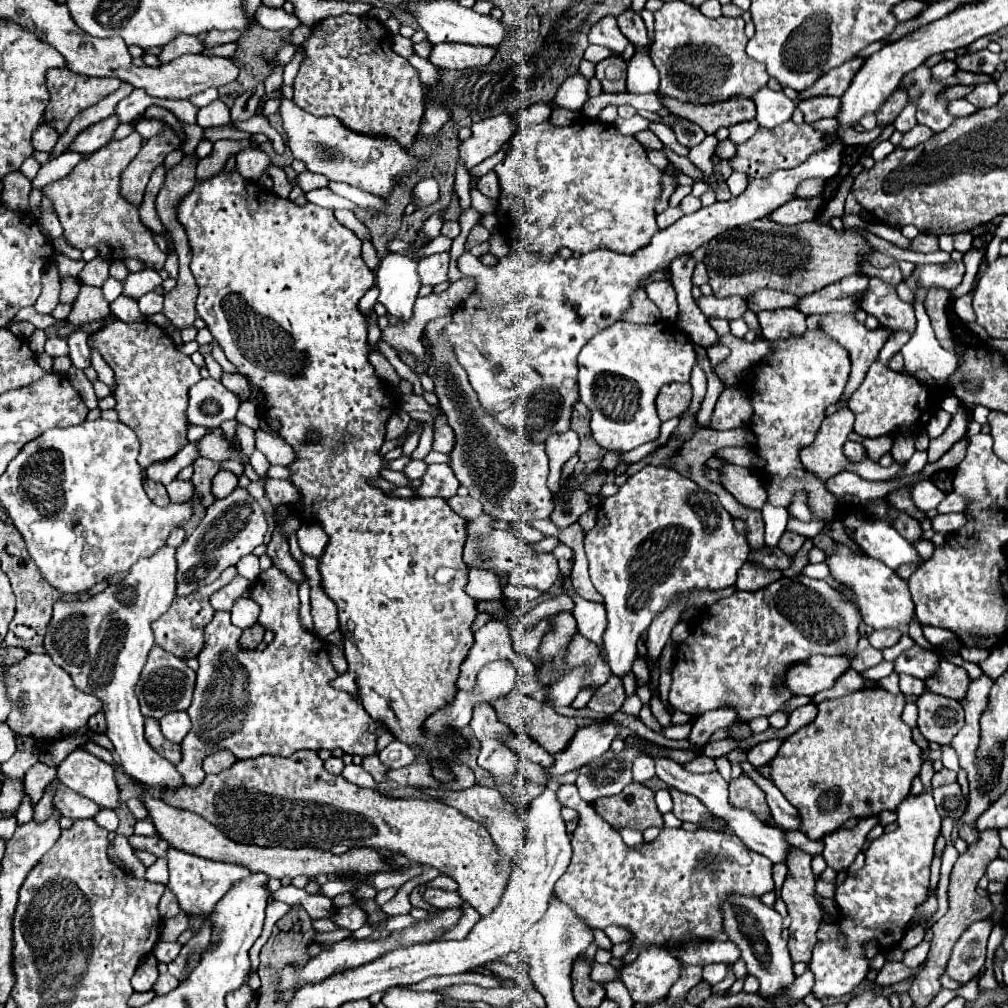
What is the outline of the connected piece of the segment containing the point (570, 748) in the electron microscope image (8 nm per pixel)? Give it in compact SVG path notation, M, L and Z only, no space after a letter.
M609 721L581 727L575 733L575 737L569 741L569 745L555 755L555 765L547 771L551 775L563 775L571 769L591 763L593 759L601 757L611 747L611 743L619 737L621 729L623 725L609 723Z

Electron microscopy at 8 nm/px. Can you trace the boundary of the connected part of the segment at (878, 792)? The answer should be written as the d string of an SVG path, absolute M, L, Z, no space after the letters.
M881 687L855 691L839 699L827 699L819 703L819 713L813 723L801 727L781 743L777 757L769 763L773 769L771 777L787 801L799 809L803 817L801 831L805 835L811 839L821 839L823 835L843 827L849 819L873 817L885 809L895 811L897 805L909 795L911 781L919 775L923 759L921 747L911 737L911 727L907 727L901 719L903 707L903 695L891 695Z

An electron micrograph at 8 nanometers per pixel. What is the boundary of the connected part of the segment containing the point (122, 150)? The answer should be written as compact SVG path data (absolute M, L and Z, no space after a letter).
M133 131L129 137L97 149L93 155L83 159L67 177L53 181L41 189L43 197L53 203L53 209L61 221L65 239L77 247L95 247L107 261L123 261L129 257L149 263L155 271L163 269L167 253L163 253L153 237L153 231L141 223L139 207L133 207L121 195L121 171L135 159L141 149L141 135Z

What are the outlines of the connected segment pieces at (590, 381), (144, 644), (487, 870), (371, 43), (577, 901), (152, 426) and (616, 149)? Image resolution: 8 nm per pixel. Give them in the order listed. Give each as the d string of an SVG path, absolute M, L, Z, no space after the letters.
M665 319L647 325L617 321L599 331L579 353L579 397L591 409L591 433L595 441L609 451L631 451L647 441L655 441L661 427L655 397L665 383L689 381L695 357L691 337Z
M165 545L153 557L139 559L121 583L109 585L103 593L87 601L55 603L43 645L53 661L73 677L77 689L97 695L103 701L107 737L125 771L141 783L159 785L161 789L181 787L183 779L175 765L163 759L145 741L135 685L155 645L151 623L159 619L175 599L175 571L175 549Z
M301 749L291 757L261 755L255 759L243 759L219 775L207 775L203 783L197 787L185 785L173 791L173 795L159 795L159 797L163 803L169 803L171 807L187 809L201 815L237 843L251 843L261 847L281 845L281 847L315 847L315 849L331 849L333 845L347 845L347 847L373 847L373 849L401 853L409 857L409 861L435 867L443 875L453 877L459 883L459 895L463 897L463 901L475 907L479 915L489 915L497 907L512 872L509 860L499 857L489 831L477 821L469 819L467 815L461 815L461 811L453 811L453 807L437 801L391 799L373 789L359 787L341 775L333 775L325 771L323 759L317 755L317 751Z
M345 13L325 19L303 43L305 61L293 83L293 101L311 115L333 115L357 133L389 135L409 147L425 111L423 87L407 59L391 49L391 39L373 17Z
M561 785L557 791L559 801L565 807L579 811L581 819L571 837L571 863L567 871L555 883L555 895L573 907L575 915L581 915L589 927L605 929L609 925L619 925L631 933L631 947L639 947L639 957L621 969L621 981L629 989L631 997L637 1003L659 1003L669 995L669 989L679 979L681 959L675 955L677 947L687 943L711 941L715 935L723 933L723 905L727 899L737 893L745 897L761 897L775 889L773 883L773 863L755 851L749 851L733 831L717 831L717 829L667 829L663 827L659 837L653 843L641 843L637 847L627 847L617 835L617 831L605 823L593 809L591 803L585 803L575 785Z
M115 321L97 333L89 335L89 347L97 349L107 365L115 371L117 393L117 413L119 421L129 425L137 437L141 439L139 465L147 467L153 461L163 461L173 457L181 447L185 447L187 437L187 391L193 383L201 381L199 367L171 341L165 329L141 321L141 323L125 323Z
M581 119L581 121L577 121L577 123L573 123L573 125L567 125L567 127L553 127L551 123L539 123L539 125L531 125L531 127L527 127L527 129L523 129L523 131L519 131L517 135L515 135L515 139L513 139L513 143L511 143L511 147L509 147L509 153L505 155L505 159L501 161L501 163L497 163L495 165L495 169L493 169L495 173L497 173L497 177L499 177L499 185L500 185L500 196L498 199L498 208L497 214L499 219L504 218L504 215L509 215L508 219L502 219L502 221L506 221L505 223L511 224L513 223L513 232L503 232L504 236L515 238L510 239L521 239L521 241L525 241L525 243L513 243L513 251L535 251L535 253L541 253L541 259L551 259L561 247L569 247L573 253L591 253L593 249L611 249L611 251L617 251L617 253L633 253L637 247L643 247L643 245L647 245L649 243L649 239L657 233L657 223L655 223L655 207L657 207L657 203L659 203L659 197L661 197L661 193L663 193L663 185L661 185L661 177L663 177L663 171L659 169L659 167L655 167L651 161L649 161L649 157L647 157L647 149L633 137L633 135L623 135L623 133L619 133L613 125L607 125L607 123L599 123L599 121L593 121L593 119Z

